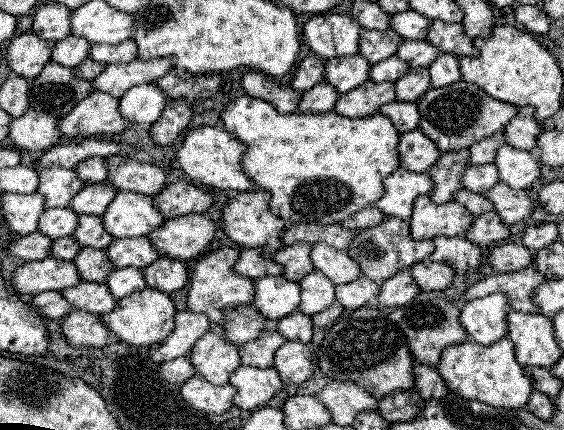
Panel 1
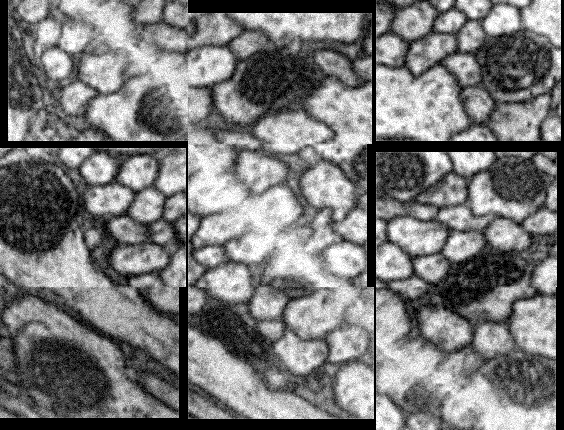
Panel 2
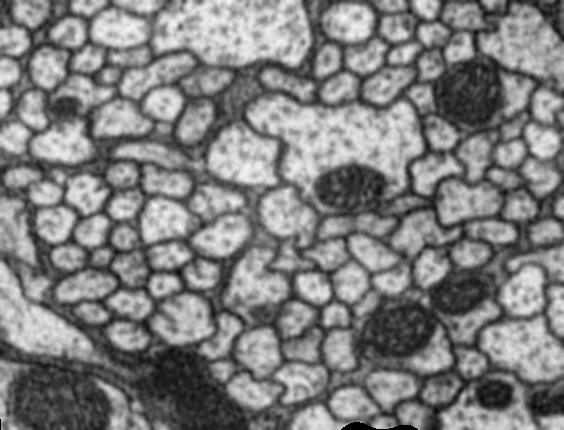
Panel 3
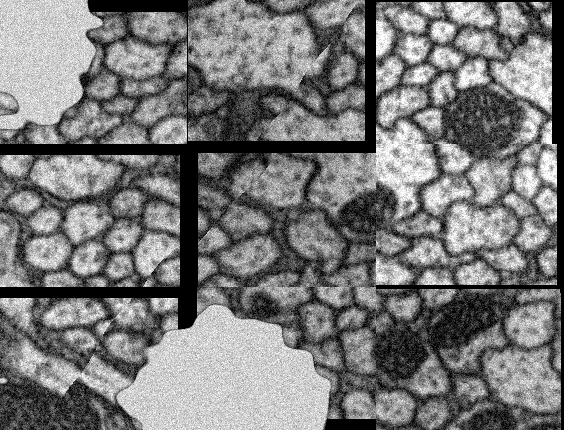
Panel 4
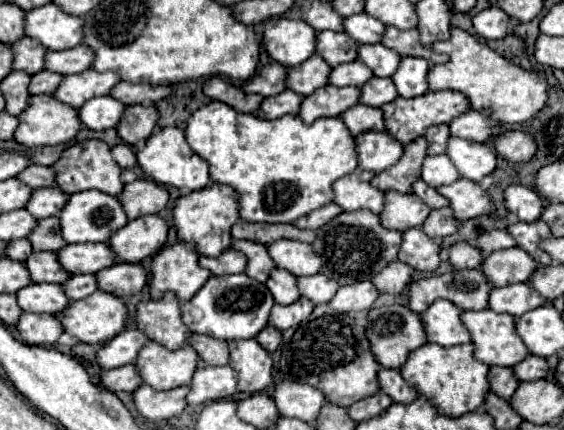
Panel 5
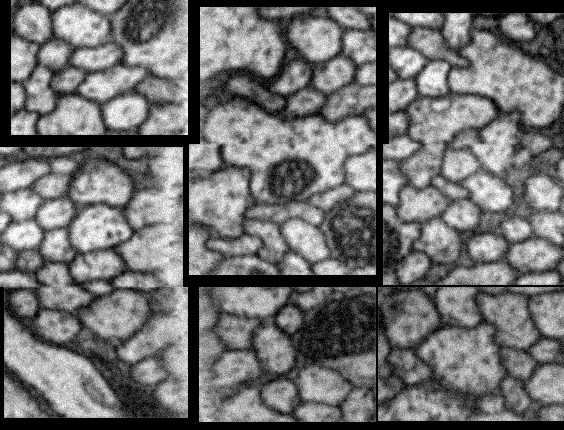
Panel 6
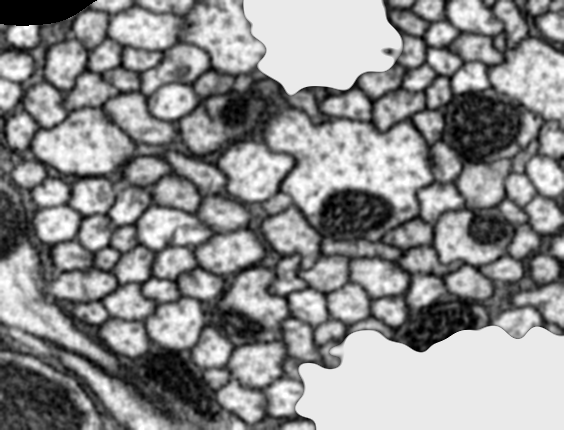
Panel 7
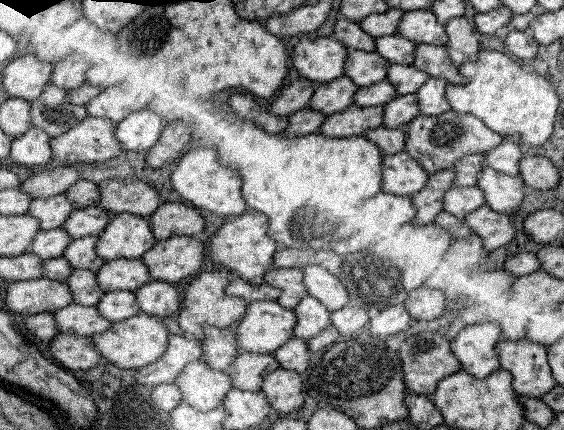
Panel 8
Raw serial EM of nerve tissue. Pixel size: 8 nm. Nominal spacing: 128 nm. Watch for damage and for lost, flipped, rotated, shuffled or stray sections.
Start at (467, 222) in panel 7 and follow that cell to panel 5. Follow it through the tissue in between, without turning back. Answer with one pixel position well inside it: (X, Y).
(402, 211)

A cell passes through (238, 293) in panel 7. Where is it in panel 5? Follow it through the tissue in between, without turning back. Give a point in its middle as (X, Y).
(176, 268)

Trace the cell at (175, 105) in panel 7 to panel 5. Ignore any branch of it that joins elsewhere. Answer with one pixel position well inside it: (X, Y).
(103, 112)

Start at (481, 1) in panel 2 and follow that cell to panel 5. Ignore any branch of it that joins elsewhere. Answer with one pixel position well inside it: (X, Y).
(383, 63)

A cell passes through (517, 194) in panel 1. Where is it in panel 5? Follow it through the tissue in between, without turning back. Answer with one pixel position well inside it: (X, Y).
(467, 201)

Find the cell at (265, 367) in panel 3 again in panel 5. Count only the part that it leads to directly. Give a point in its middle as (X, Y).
(164, 370)

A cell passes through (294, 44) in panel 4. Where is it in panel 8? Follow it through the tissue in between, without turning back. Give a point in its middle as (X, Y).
(198, 47)

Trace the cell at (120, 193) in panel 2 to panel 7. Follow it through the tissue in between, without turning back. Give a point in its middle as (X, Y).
(54, 225)

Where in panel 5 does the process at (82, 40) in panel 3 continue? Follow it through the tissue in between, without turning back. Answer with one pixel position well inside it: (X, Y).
(5, 22)

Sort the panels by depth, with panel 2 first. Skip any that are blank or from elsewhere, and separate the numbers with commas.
2, 7, 4, 3, 1, 8, 6, 5

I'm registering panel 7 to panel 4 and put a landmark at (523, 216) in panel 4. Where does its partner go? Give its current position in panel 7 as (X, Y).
(501, 224)

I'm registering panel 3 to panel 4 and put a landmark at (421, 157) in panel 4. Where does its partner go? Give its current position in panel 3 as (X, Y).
(421, 136)

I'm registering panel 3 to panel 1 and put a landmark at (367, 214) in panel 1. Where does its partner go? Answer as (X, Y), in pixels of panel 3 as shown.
(384, 201)

